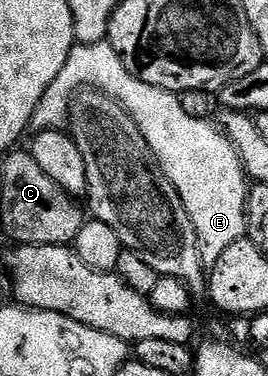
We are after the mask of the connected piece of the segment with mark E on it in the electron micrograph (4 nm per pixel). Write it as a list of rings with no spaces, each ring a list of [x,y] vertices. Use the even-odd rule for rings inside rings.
[[[108,40],[93,42],[92,44],[76,44],[72,52],[68,52],[68,60],[64,60],[64,68],[60,68],[56,80],[48,84],[48,92],[40,96],[40,104],[36,104],[36,112],[32,112],[30,130],[60,130],[70,120],[70,100],[75,93],[83,88],[99,90],[101,94],[107,94],[114,101],[118,102],[132,116],[136,128],[144,136],[154,161],[164,172],[164,176],[176,188],[188,216],[192,220],[192,228],[196,228],[196,240],[200,248],[200,260],[203,267],[213,268],[216,260],[224,256],[224,251],[232,248],[232,244],[243,241],[247,237],[246,232],[246,195],[248,193],[248,179],[246,171],[242,169],[231,145],[226,141],[223,131],[217,125],[205,122],[194,114],[189,114],[182,107],[183,99],[173,94],[170,90],[156,88],[152,84],[144,84],[116,56],[116,48]]]

